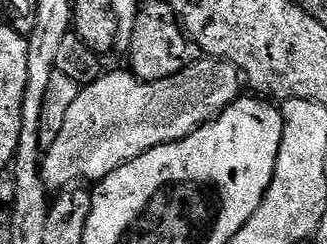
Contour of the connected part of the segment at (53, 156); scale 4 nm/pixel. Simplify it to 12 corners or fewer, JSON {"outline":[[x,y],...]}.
{"outline":[[229,61],[102,72],[40,158],[49,191],[182,141],[243,93]]}

